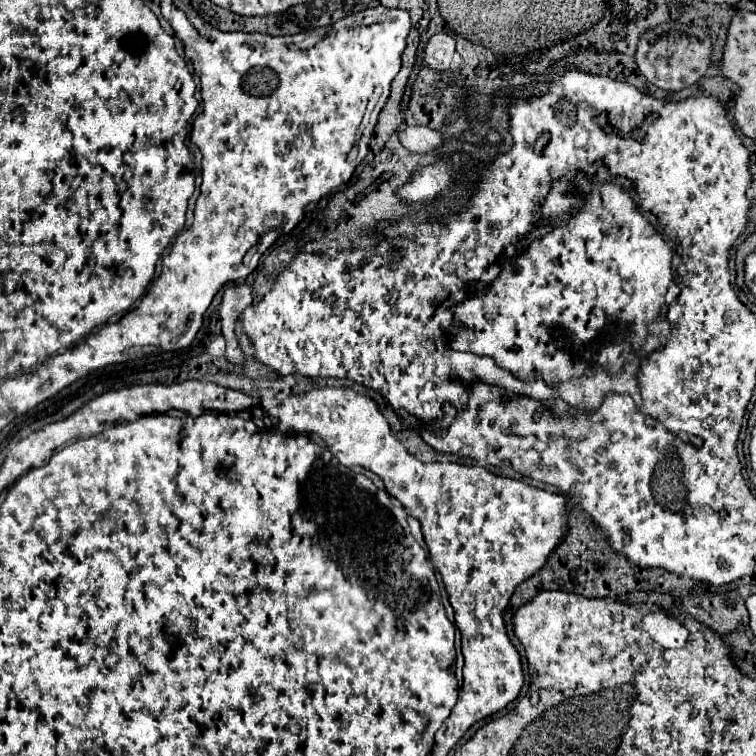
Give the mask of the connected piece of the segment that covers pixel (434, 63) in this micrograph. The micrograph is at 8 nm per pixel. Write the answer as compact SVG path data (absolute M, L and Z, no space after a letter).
M434 34L424 48L424 66L434 72L450 70L456 40L448 34Z

